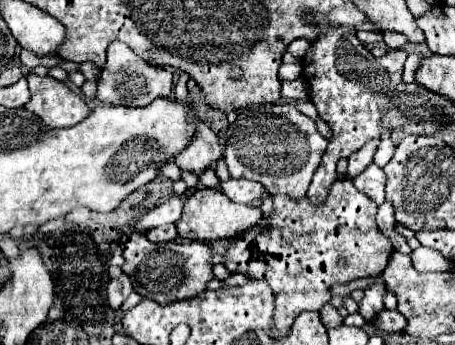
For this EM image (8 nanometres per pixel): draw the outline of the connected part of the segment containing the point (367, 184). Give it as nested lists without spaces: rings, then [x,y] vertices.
[[[370,164],[360,176],[356,176],[354,186],[358,192],[366,194],[370,200],[374,200],[376,204],[384,202],[384,184],[386,184],[386,176],[382,172],[382,168],[378,168],[376,164]]]

